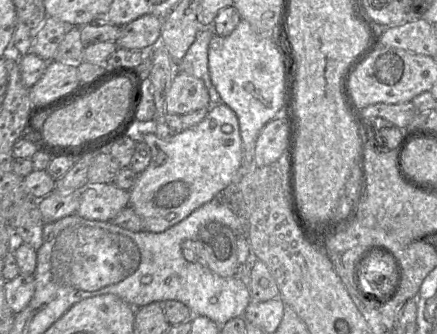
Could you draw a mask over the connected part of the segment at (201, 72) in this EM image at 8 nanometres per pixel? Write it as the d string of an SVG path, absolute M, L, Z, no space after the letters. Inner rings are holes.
M212 25L202 27L184 58L178 63L179 72L185 72L203 80L209 93L210 105L223 103L220 95L212 84L208 68L208 48L214 35L215 33L212 29Z

